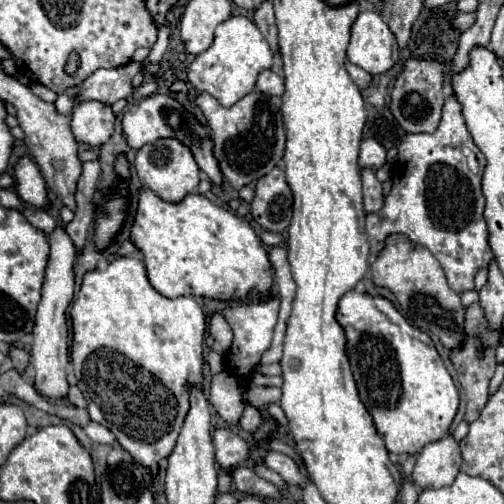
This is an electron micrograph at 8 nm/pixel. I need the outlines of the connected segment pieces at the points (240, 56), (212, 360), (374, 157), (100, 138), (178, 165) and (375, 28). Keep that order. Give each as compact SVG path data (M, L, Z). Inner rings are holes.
M230 16L216 28L214 44L198 54L188 68L188 80L198 92L212 94L222 106L232 106L256 88L258 74L272 68L272 50L256 28L256 24L244 16Z
M210 350L208 356L206 356L206 362L208 362L212 374L218 374L218 372L224 370L224 358L222 358L218 352L212 352L212 350Z
M372 138L362 140L362 148L360 148L360 156L358 156L360 170L364 170L364 168L378 170L384 166L384 162L386 162L386 150Z
M90 100L74 108L70 116L70 126L78 142L88 144L90 148L100 148L104 142L110 140L114 132L114 120L116 118L110 106Z
M160 138L152 144L146 144L138 150L136 154L136 160L134 160L134 168L138 172L138 178L140 182L150 188L156 196L160 196L162 200L166 202L180 202L184 200L186 194L194 192L198 188L198 182L200 182L200 170L190 154L190 150L174 140L174 138Z
M364 10L352 24L348 60L372 76L388 72L398 62L400 50L388 24L378 12Z

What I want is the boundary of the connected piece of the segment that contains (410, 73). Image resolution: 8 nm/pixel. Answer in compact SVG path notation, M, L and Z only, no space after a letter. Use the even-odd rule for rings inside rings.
M408 60L404 72L396 78L390 110L406 132L434 132L438 128L444 106L444 64L436 60Z

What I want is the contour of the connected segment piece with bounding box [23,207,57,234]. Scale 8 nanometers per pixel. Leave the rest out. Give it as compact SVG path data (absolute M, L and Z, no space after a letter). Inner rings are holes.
M34 207L25 208L23 212L26 219L34 227L42 230L46 234L52 232L57 225L56 220L46 211Z

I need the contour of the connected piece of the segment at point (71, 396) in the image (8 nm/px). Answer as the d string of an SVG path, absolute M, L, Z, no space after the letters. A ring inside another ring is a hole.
M70 386L66 398L76 407L86 408L87 402L77 386Z

